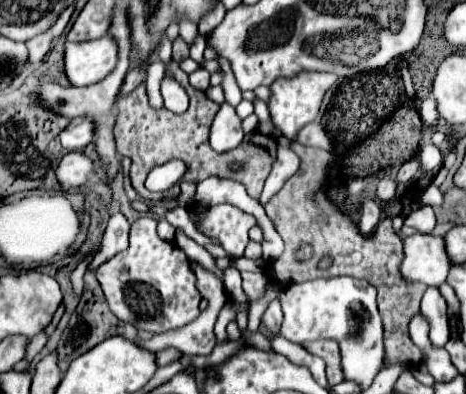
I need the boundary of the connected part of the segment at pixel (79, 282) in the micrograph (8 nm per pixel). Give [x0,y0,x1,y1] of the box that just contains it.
[71,249,97,297]

